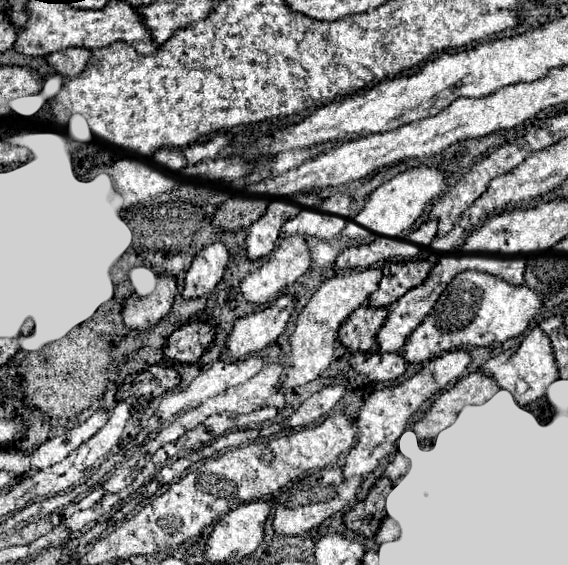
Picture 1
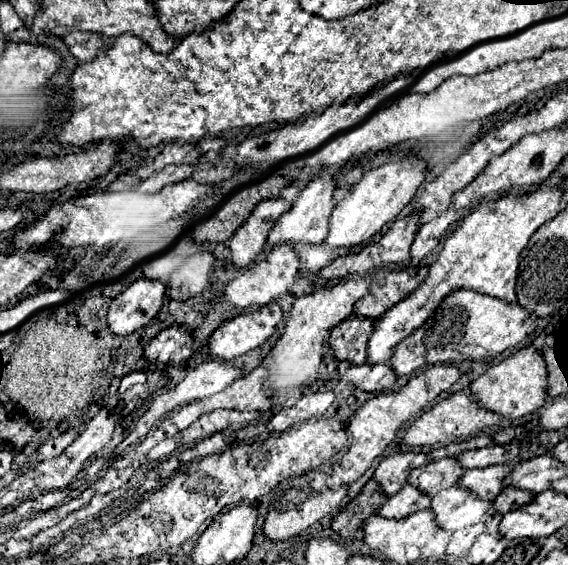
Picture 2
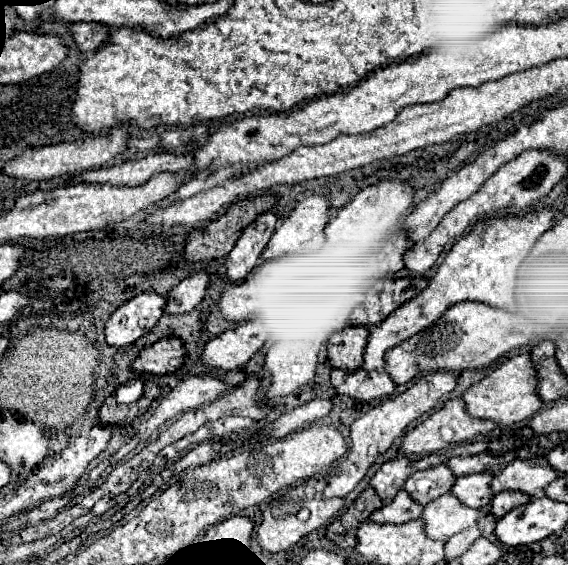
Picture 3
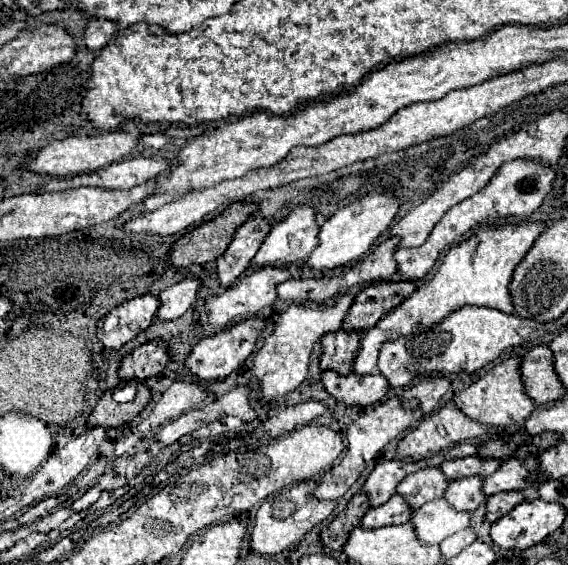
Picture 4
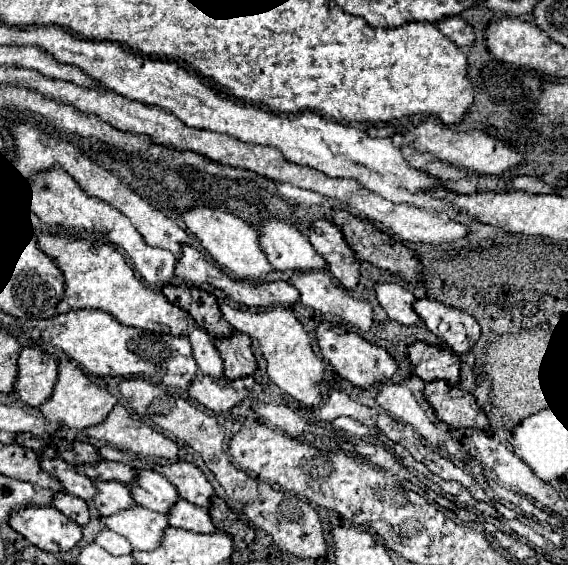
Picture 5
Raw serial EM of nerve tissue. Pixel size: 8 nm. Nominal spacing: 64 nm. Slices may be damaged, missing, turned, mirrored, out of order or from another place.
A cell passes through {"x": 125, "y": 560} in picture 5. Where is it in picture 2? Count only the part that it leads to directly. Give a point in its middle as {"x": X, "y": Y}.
{"x": 488, "y": 550}

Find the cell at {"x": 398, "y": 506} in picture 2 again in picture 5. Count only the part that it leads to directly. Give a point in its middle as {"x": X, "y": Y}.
{"x": 183, "y": 516}

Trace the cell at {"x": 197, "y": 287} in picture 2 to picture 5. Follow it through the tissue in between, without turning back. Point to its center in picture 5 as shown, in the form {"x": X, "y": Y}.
{"x": 398, "y": 303}

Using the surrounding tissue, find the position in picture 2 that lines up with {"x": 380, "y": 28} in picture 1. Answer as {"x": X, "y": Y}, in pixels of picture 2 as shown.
{"x": 388, "y": 28}

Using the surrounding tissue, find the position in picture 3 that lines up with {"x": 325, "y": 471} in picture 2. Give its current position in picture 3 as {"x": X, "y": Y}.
{"x": 328, "y": 477}

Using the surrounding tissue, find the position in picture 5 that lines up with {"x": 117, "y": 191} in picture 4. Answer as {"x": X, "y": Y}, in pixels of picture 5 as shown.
{"x": 450, "y": 191}

